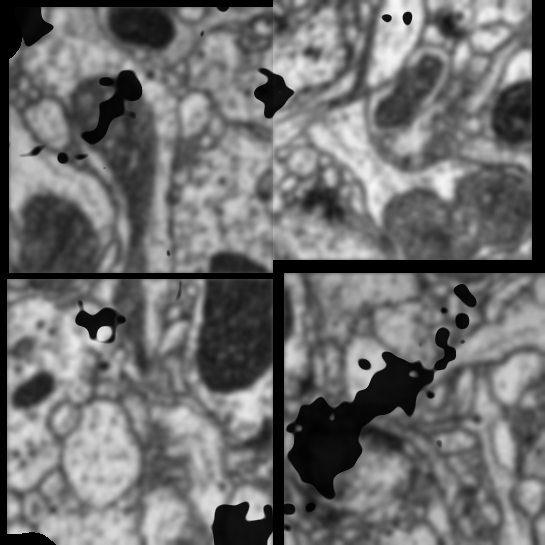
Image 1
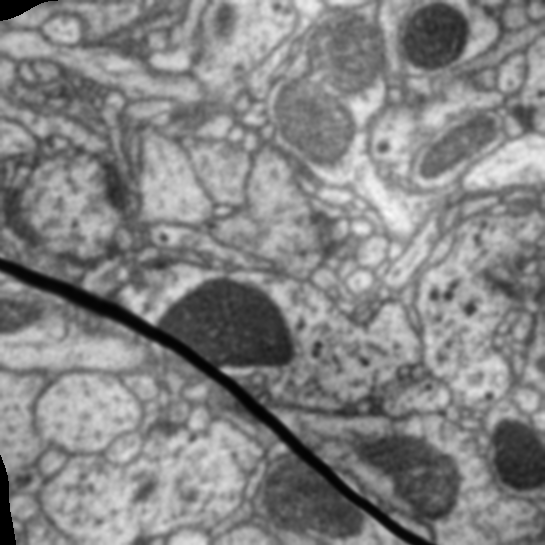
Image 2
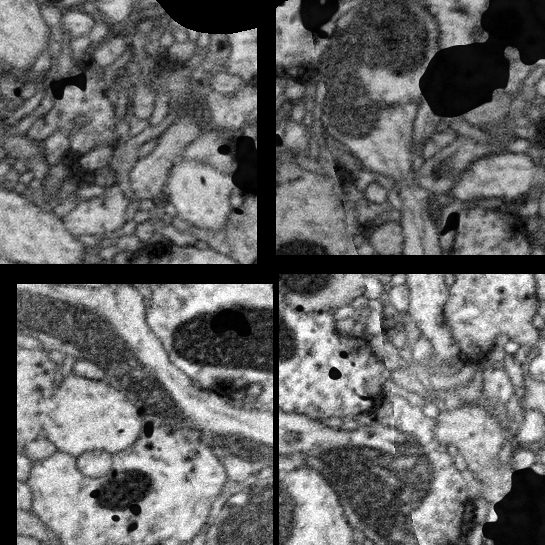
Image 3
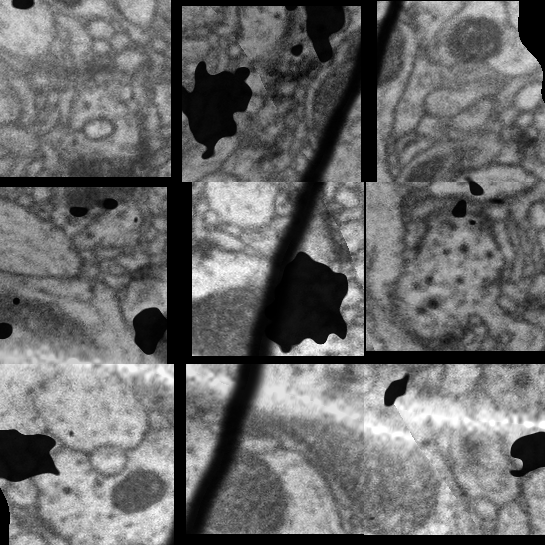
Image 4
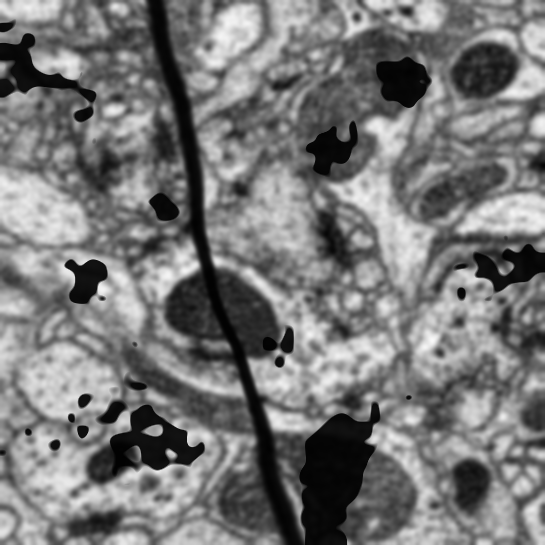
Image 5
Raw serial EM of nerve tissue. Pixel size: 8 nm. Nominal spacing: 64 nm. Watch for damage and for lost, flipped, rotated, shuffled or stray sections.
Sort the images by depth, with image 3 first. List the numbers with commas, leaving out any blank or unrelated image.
3, 4, 5, 1, 2

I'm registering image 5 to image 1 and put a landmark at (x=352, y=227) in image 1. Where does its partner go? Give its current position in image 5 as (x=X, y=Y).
(x=313, y=208)

